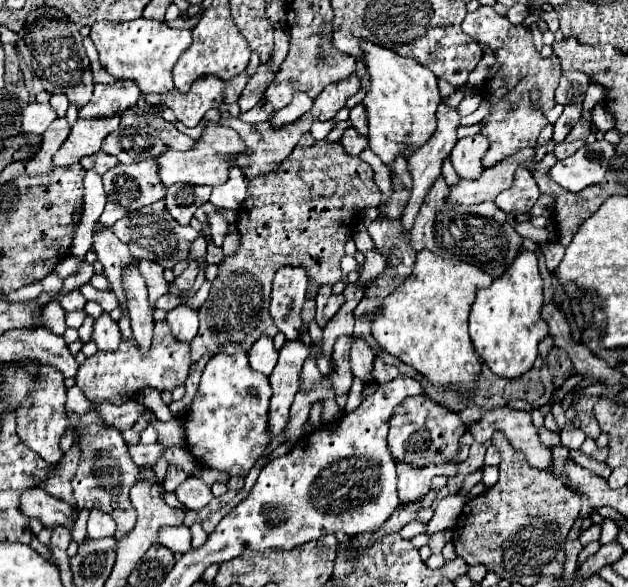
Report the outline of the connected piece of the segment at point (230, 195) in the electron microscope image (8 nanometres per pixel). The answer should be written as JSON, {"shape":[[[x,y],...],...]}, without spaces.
{"shape":[[[234,165],[230,169],[228,181],[222,183],[220,187],[212,189],[210,203],[216,205],[216,207],[224,207],[224,209],[234,209],[236,211],[236,209],[240,209],[240,203],[246,197],[246,185],[248,185],[248,179],[244,177],[242,169],[238,165]]]}

